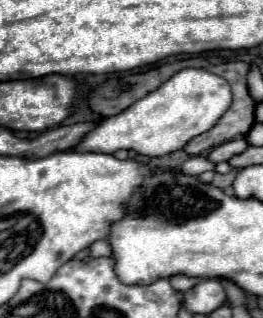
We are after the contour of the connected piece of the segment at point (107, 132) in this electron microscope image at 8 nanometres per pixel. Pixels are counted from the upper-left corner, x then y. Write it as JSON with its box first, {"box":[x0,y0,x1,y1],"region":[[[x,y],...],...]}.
{"box":[73,69,231,157],"region":[[[181,69],[157,91],[133,103],[115,117],[101,119],[73,149],[93,153],[115,153],[119,149],[135,149],[139,155],[159,157],[181,149],[189,139],[209,131],[223,111],[231,105],[229,83],[205,69]]]}

